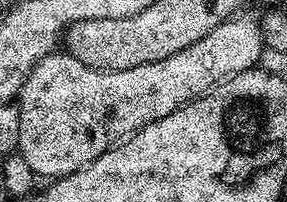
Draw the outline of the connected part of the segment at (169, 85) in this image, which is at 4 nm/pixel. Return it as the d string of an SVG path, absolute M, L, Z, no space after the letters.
M236 16L229 18L221 24L217 24L217 28L213 28L213 32L209 32L209 36L201 36L201 40L197 40L197 44L189 44L189 48L185 48L173 56L165 56L165 60L157 60L153 64L141 64L137 68L94 70L85 64L81 64L81 60L77 60L74 56L66 52L56 52L45 56L33 68L33 72L25 80L25 84L19 89L17 95L17 105L19 107L19 115L21 116L21 136L19 137L19 145L17 147L18 153L25 156L29 168L33 168L33 172L40 179L47 178L43 180L54 180L56 178L64 178L73 172L77 172L81 167L87 166L93 160L97 160L97 156L101 156L106 150L122 142L124 138L129 138L141 128L145 128L149 124L153 124L157 120L169 116L169 112L181 108L186 102L192 102L194 98L199 98L202 94L208 94L209 91L215 89L215 87L223 82L228 82L233 76L237 76L241 72L256 69L260 65L259 57L265 54L263 28L258 17L256 19L243 17Z

